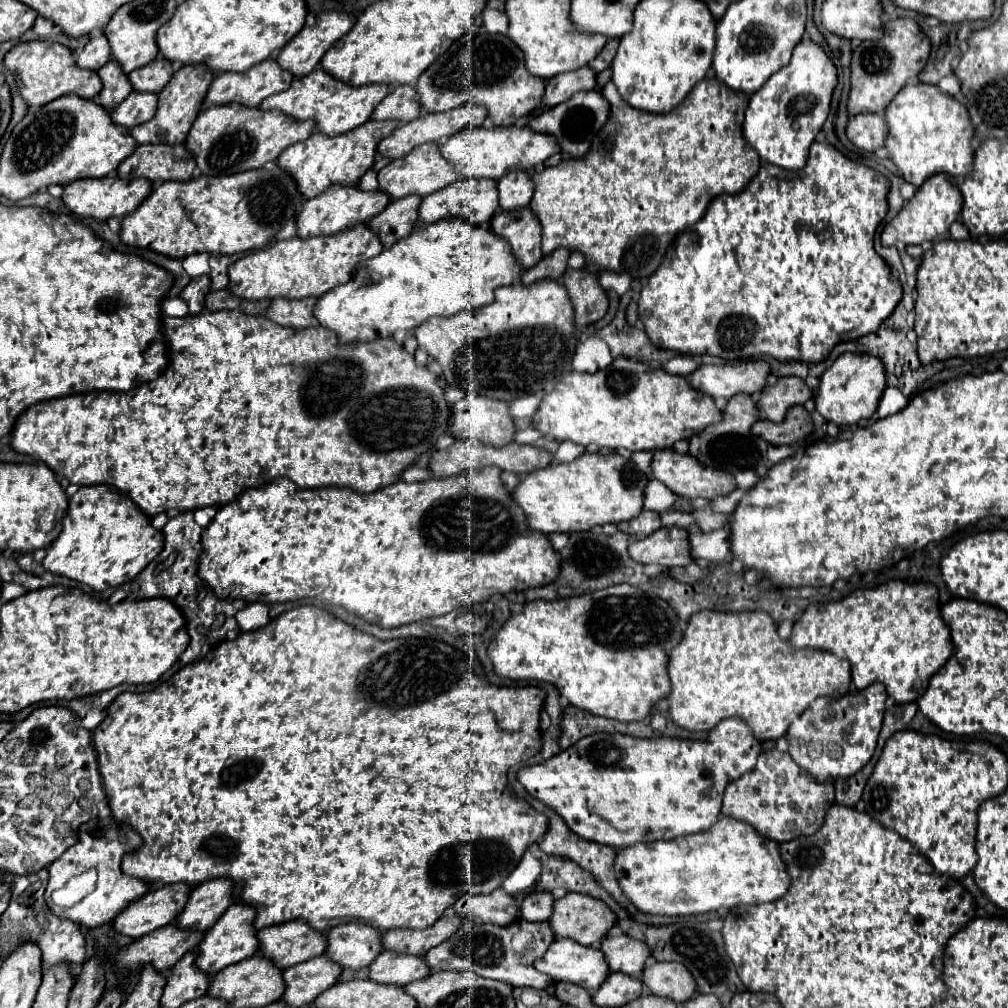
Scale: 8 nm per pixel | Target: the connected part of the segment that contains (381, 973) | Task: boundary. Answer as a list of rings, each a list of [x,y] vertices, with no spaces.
[[[382,951],[370,965],[370,981],[382,985],[408,985],[424,979],[428,973],[422,957],[400,955],[394,951]]]

